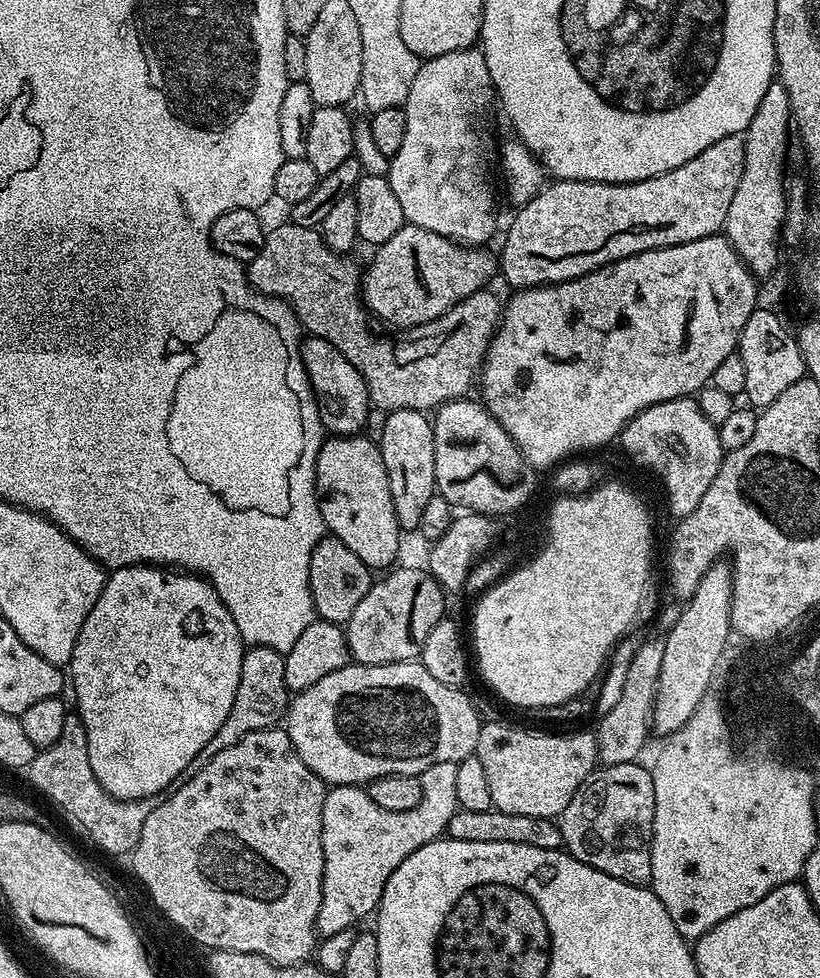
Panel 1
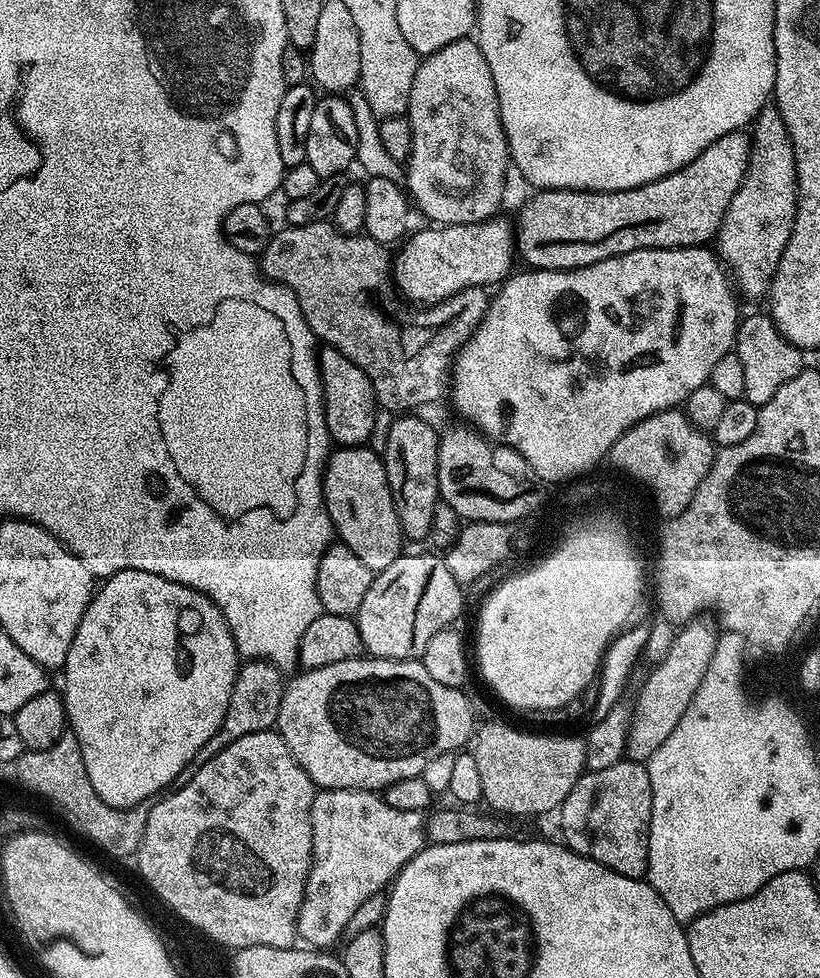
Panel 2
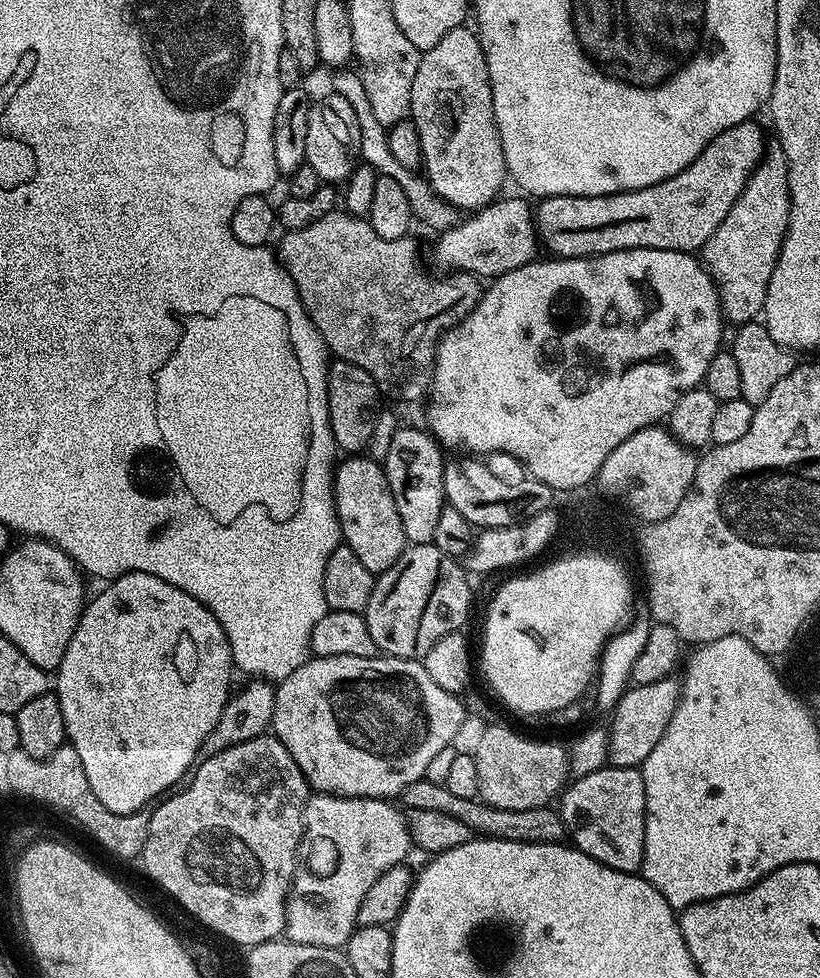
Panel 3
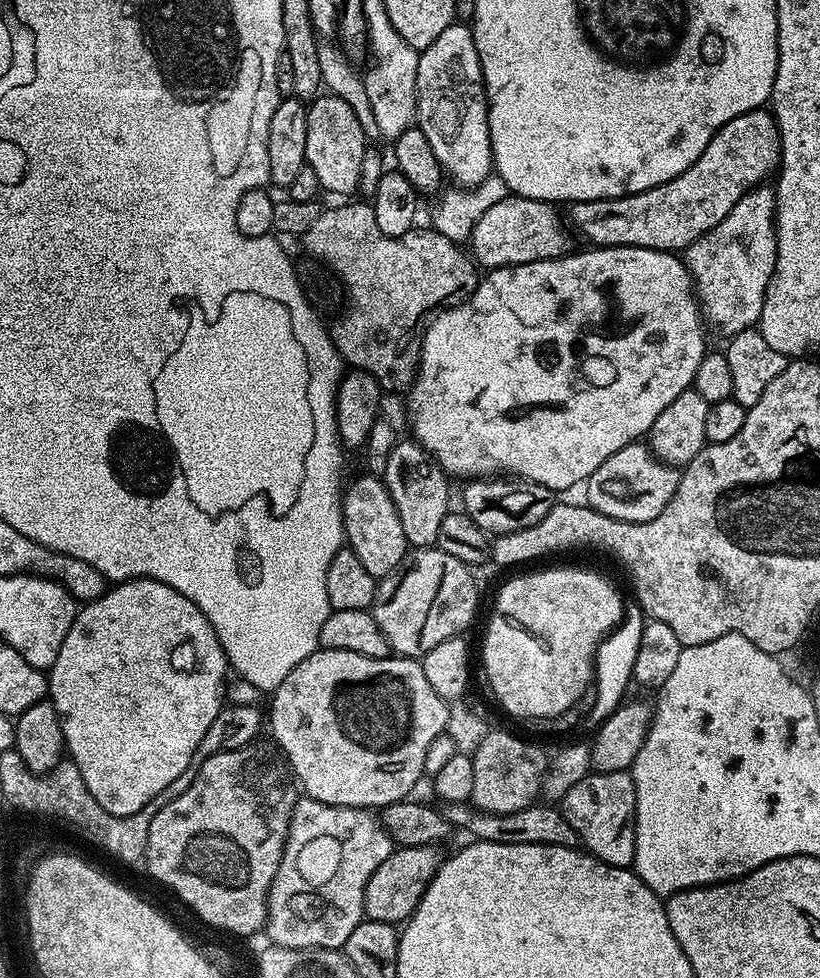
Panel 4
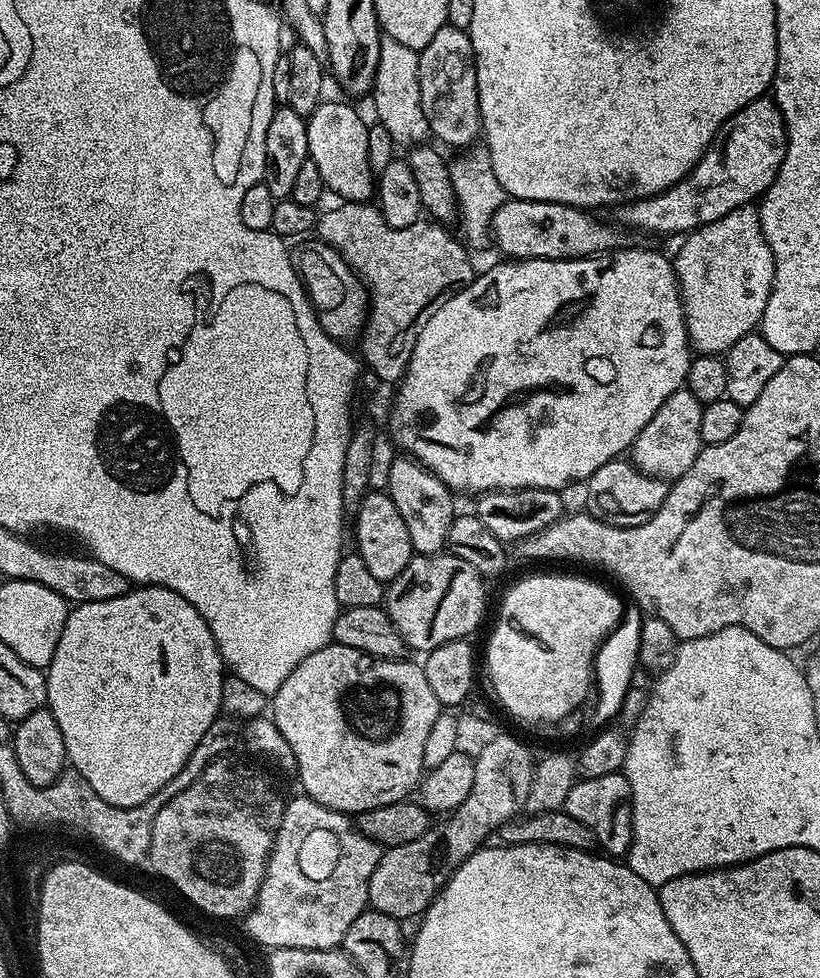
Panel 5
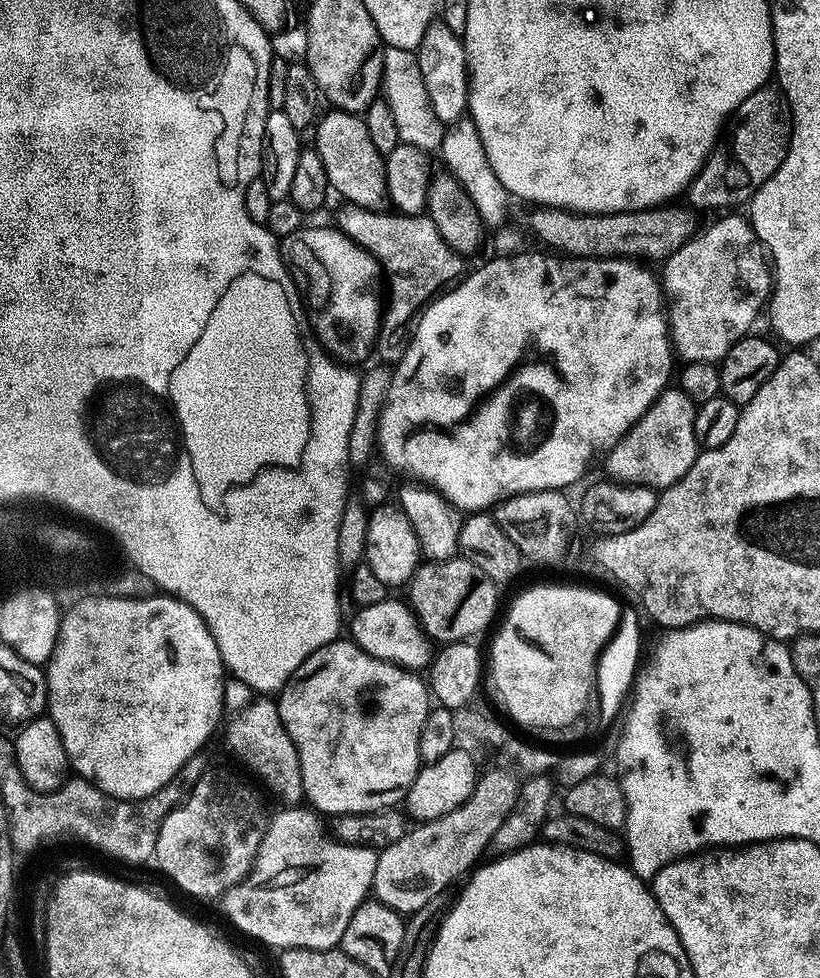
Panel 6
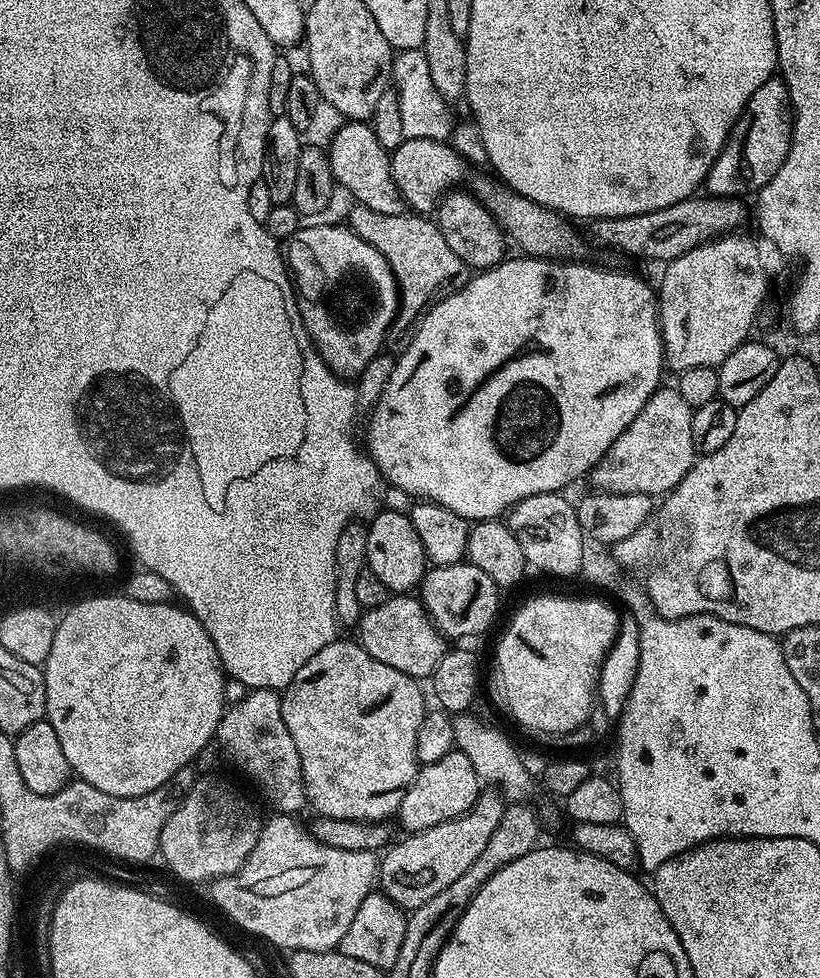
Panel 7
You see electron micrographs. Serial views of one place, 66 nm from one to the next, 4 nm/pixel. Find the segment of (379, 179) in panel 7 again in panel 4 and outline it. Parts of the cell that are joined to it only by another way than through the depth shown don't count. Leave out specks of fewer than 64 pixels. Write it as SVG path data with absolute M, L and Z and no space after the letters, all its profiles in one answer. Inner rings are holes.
M320 94L307 105L306 158L304 162L318 174L318 182L325 193L333 192L336 198L348 198L358 189L362 158L366 151L366 137L354 110L331 94Z

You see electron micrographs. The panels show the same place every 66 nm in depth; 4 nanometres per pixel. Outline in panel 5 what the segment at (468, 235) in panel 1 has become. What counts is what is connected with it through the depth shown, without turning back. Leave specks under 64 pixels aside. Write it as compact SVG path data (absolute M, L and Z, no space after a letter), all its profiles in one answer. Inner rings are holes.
M445 25L420 52L419 88L430 133L450 146L466 146L479 137L482 121L472 43L465 29Z

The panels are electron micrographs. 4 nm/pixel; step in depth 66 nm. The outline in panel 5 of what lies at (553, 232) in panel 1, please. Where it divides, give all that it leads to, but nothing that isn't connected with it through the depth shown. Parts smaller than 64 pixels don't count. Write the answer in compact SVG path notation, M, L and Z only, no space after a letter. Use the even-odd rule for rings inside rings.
M771 95L759 96L723 124L703 158L687 176L657 196L629 200L619 205L615 209L615 223L625 229L653 232L656 236L679 237L695 232L710 222L718 222L718 218L730 214L730 210L751 205L763 197L786 158L787 145L788 135L782 110Z

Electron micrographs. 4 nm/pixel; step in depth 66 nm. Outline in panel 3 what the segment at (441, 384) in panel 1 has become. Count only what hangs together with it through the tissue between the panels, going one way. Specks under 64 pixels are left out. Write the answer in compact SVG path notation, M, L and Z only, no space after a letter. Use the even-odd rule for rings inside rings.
M343 210L326 214L326 218L318 218L318 222L314 222L302 230L285 231L283 235L284 237L280 240L280 248L278 247L278 259L281 266L287 270L290 278L295 282L300 300L308 309L308 317L314 322L318 334L322 334L324 345L328 347L329 353L337 360L345 360L366 370L366 373L370 374L371 378L374 378L374 382L377 383L381 397L388 399L389 396L392 400L416 400L421 395L421 399L432 386L432 363L436 360L436 346L440 343L441 336L449 328L461 324L472 313L482 295L481 281L477 277L467 274L448 274L440 278L444 280L427 280L423 270L420 269L420 252L416 249L411 235L403 236L397 240L378 238L378 234L374 234L374 226L370 226L367 219L357 218Z

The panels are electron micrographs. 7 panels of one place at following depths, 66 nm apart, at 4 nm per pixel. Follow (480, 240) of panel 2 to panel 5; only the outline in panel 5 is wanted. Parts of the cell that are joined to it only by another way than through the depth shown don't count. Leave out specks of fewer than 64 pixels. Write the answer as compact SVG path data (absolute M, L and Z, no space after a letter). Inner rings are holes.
M508 198L492 218L490 236L494 244L505 252L503 255L514 260L584 260L587 256L611 254L625 247L625 233L619 227L603 224L592 216L595 215L583 208L571 208L569 204Z

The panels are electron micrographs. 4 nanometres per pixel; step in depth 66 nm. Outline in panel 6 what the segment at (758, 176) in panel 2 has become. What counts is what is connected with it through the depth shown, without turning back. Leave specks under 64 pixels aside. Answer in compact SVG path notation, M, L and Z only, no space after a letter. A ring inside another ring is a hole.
M724 214L721 220L713 222L709 228L704 228L697 231L691 238L683 244L678 250L674 250L674 254L670 254L668 259L663 261L662 268L664 268L664 276L662 272L662 287L666 297L666 315L668 317L668 326L670 335L672 337L672 346L677 357L681 356L681 361L687 362L693 360L694 362L710 362L716 364L723 360L724 355L727 354L732 347L742 339L743 336L749 335L753 331L752 328L756 324L756 319L761 319L762 313L765 311L768 303L768 297L772 294L772 270L770 261L764 251L764 246L761 244L760 239L754 234L752 223L743 215L732 216L736 214Z

